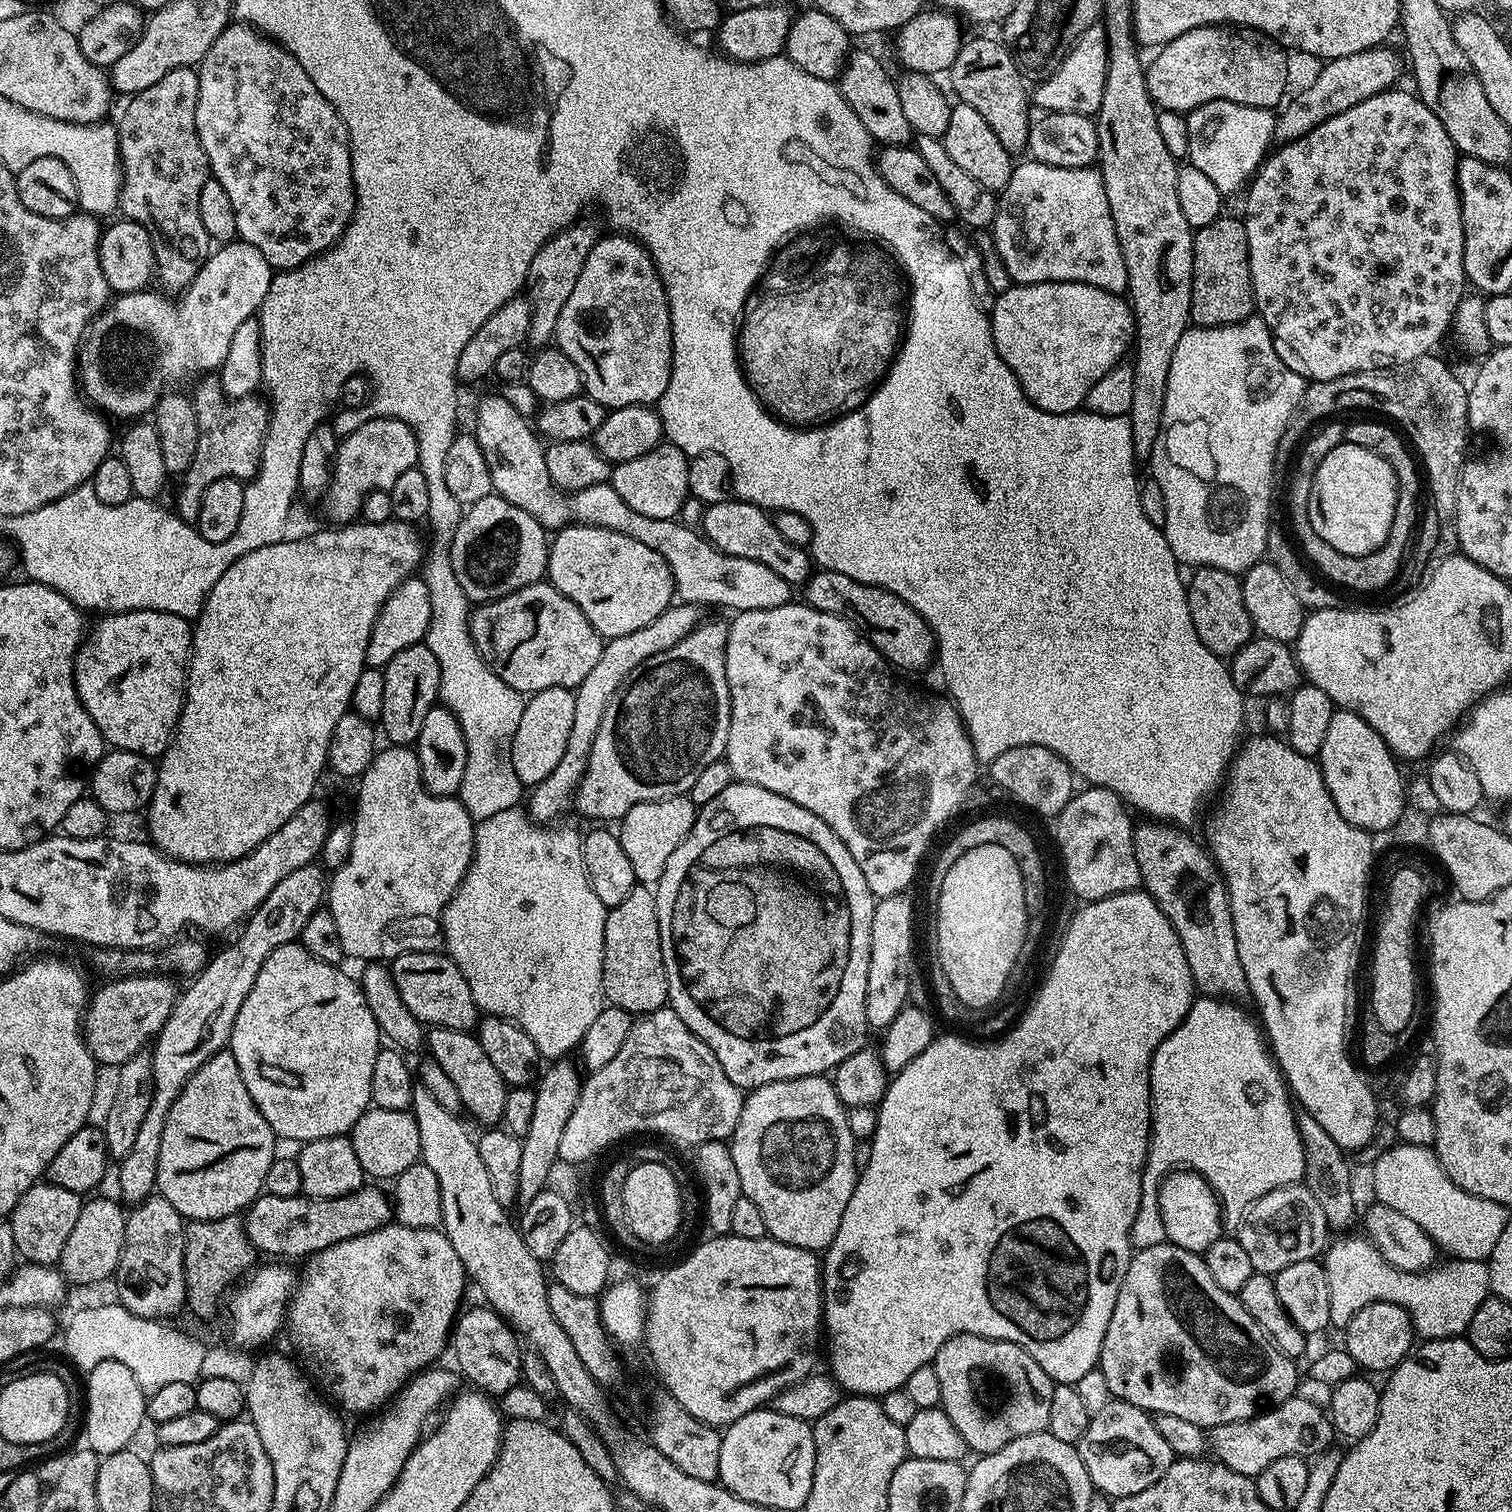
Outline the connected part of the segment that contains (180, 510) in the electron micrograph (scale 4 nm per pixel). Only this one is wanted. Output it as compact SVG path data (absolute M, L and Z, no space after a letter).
M204 378L200 382L201 384L196 388L196 396L194 395L198 418L198 450L194 450L194 462L190 462L188 469L182 473L181 480L184 481L180 484L180 493L177 494L176 505L174 505L176 515L189 522L194 522L198 518L202 494L206 494L206 486L210 486L210 482L218 482L218 478L234 478L247 482L255 476L260 468L260 455L268 433L270 411L269 405L263 399L259 400L259 395L253 394L237 400L229 400L222 390L219 379Z

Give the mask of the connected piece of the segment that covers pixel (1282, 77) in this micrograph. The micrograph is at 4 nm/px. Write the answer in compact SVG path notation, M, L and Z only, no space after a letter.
M1236 26L1196 28L1182 34L1181 37L1174 38L1153 55L1156 57L1152 61L1147 61L1145 82L1152 103L1157 109L1165 112L1187 114L1198 106L1215 100L1255 108L1275 109L1285 99L1284 91L1288 88L1288 60L1284 55L1286 55L1285 49L1276 41L1269 40L1263 34L1257 35L1252 30L1241 30Z

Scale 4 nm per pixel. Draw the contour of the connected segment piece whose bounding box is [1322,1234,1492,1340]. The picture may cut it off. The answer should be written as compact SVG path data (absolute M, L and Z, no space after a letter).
M1352 1235L1333 1239L1322 1256L1330 1282L1330 1325L1333 1329L1345 1328L1362 1306L1394 1302L1408 1311L1415 1335L1424 1340L1456 1338L1467 1333L1474 1310L1482 1306L1492 1287L1485 1261L1453 1259L1445 1268L1433 1266L1423 1272L1399 1272L1378 1254L1371 1240Z

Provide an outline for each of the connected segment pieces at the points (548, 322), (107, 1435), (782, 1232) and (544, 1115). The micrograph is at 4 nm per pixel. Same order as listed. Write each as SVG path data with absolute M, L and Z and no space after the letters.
M577 218L573 224L557 232L552 239L547 240L540 247L538 254L534 254L530 262L526 281L526 288L532 302L532 317L526 341L529 349L539 350L553 343L558 314L562 314L562 306L566 306L566 298L570 298L570 290L574 290L574 282L578 282L578 274L582 274L590 250L602 235L602 229L594 221L584 219Z
M118 1361L98 1363L86 1372L86 1396L88 1413L84 1416L84 1432L88 1435L87 1447L103 1458L115 1452L125 1451L128 1444L146 1424L146 1397L131 1374L129 1367Z
M824 1074L770 1082L769 1084L763 1084L760 1088L751 1089L747 1093L744 1109L738 1118L738 1126L732 1131L730 1137L730 1147L734 1158L734 1167L738 1169L740 1191L743 1196L750 1198L750 1202L755 1202L758 1205L758 1210L762 1210L762 1219L766 1221L766 1230L771 1239L790 1246L809 1248L811 1252L819 1253L821 1250L827 1249L828 1243L834 1238L834 1234L838 1234L842 1214L846 1214L846 1202L850 1202L850 1194L854 1194L854 1186L858 1175L854 1166L854 1148L857 1140L850 1134L850 1126L846 1126L847 1117L848 1108L838 1098L835 1083Z
M561 1058L553 1061L546 1074L541 1075L535 1087L535 1102L533 1117L530 1126L524 1133L521 1144L523 1152L521 1169L518 1174L519 1198L521 1205L529 1204L540 1192L545 1191L554 1164L558 1162L560 1151L559 1143L562 1142L562 1133L573 1114L573 1108L580 1097L582 1078L577 1070L568 1062L569 1059Z

